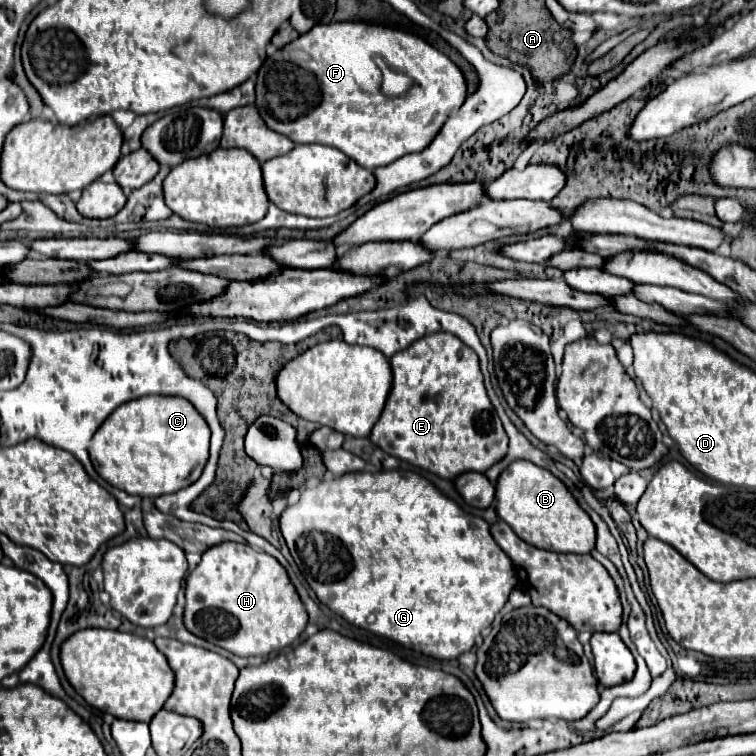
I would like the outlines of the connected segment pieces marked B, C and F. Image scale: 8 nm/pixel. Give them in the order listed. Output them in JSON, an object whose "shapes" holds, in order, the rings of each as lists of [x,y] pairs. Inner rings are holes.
{"shapes":[[[[519,460],[511,464],[497,480],[497,514],[513,532],[535,548],[563,552],[563,554],[589,554],[595,548],[597,530],[589,514],[571,496],[565,484],[549,470],[533,462]]],[[[145,396],[121,404],[99,426],[89,456],[95,470],[127,494],[157,498],[193,484],[209,460],[211,430],[199,410],[185,398]]],[[[331,22],[311,28],[307,34],[265,60],[257,74],[255,90],[255,106],[271,130],[285,134],[295,144],[333,146],[367,170],[387,166],[405,154],[423,152],[423,148],[427,148],[427,144],[441,132],[451,112],[457,112],[467,98],[467,82],[459,72],[459,66],[437,48],[411,32],[369,22]],[[377,54],[383,56],[393,70],[415,78],[415,86],[405,98],[391,100],[379,92],[381,70],[375,62]]]]}

